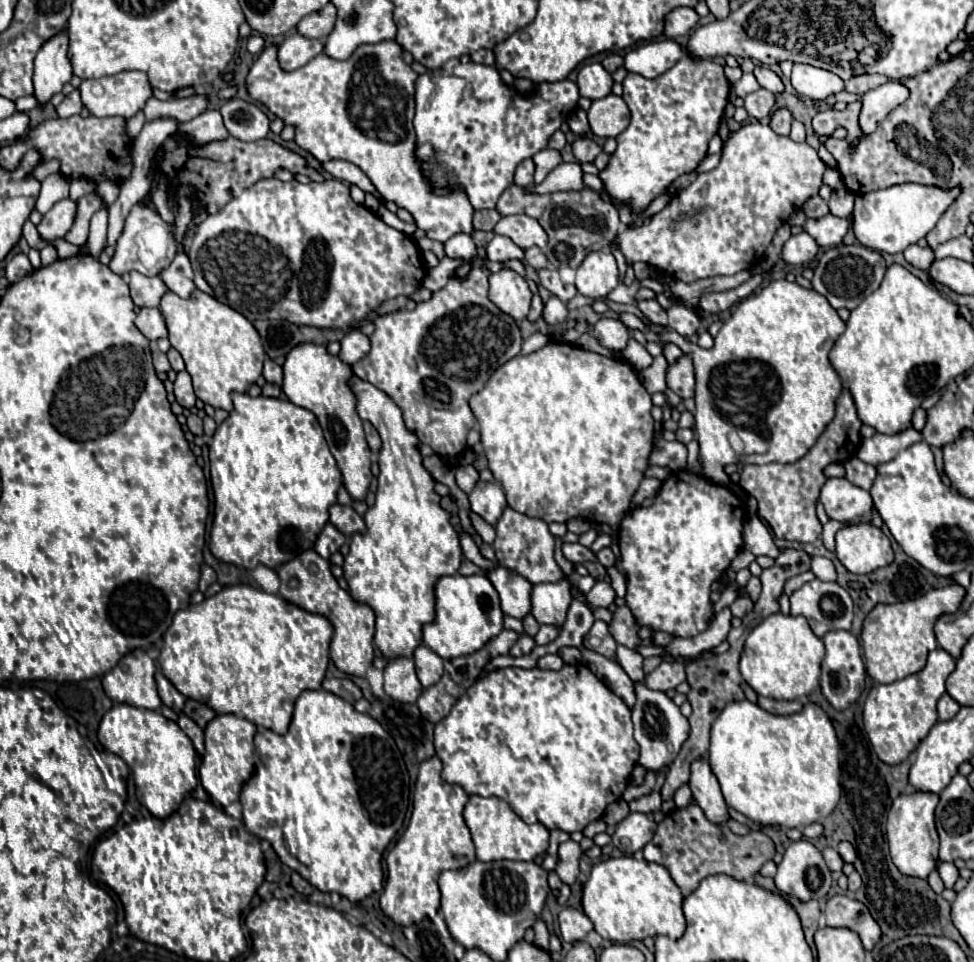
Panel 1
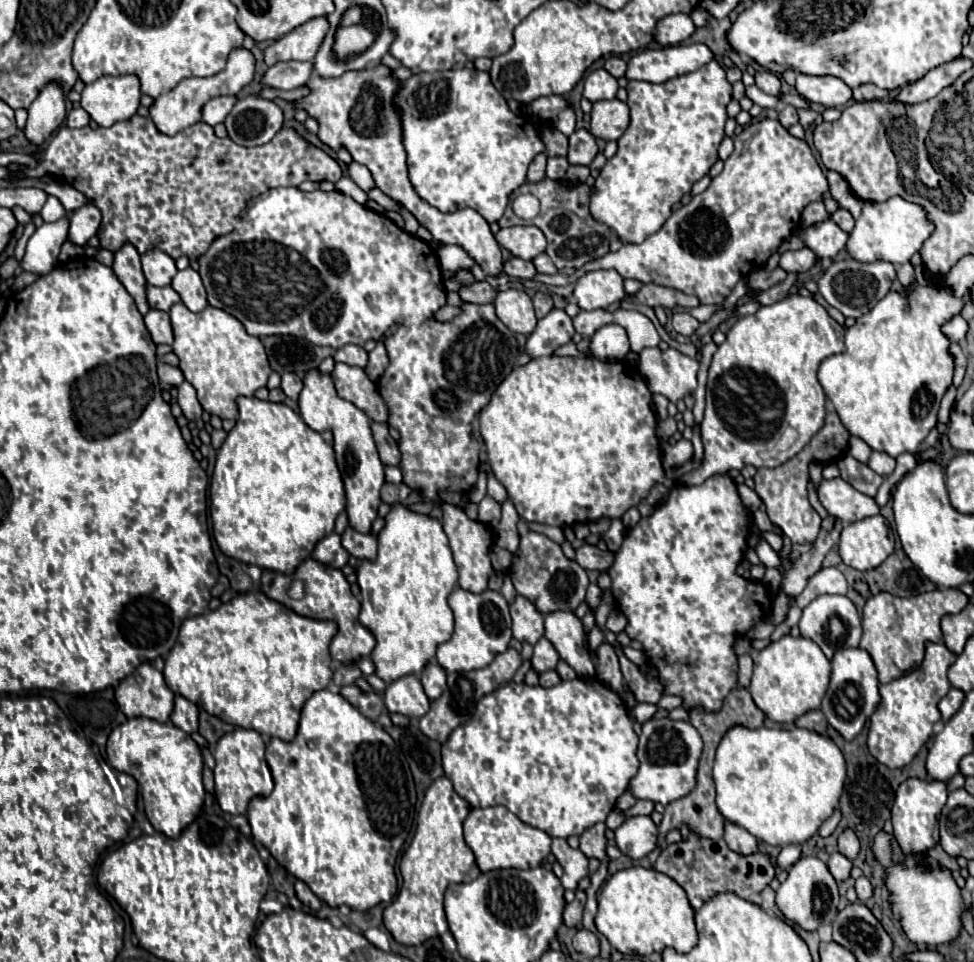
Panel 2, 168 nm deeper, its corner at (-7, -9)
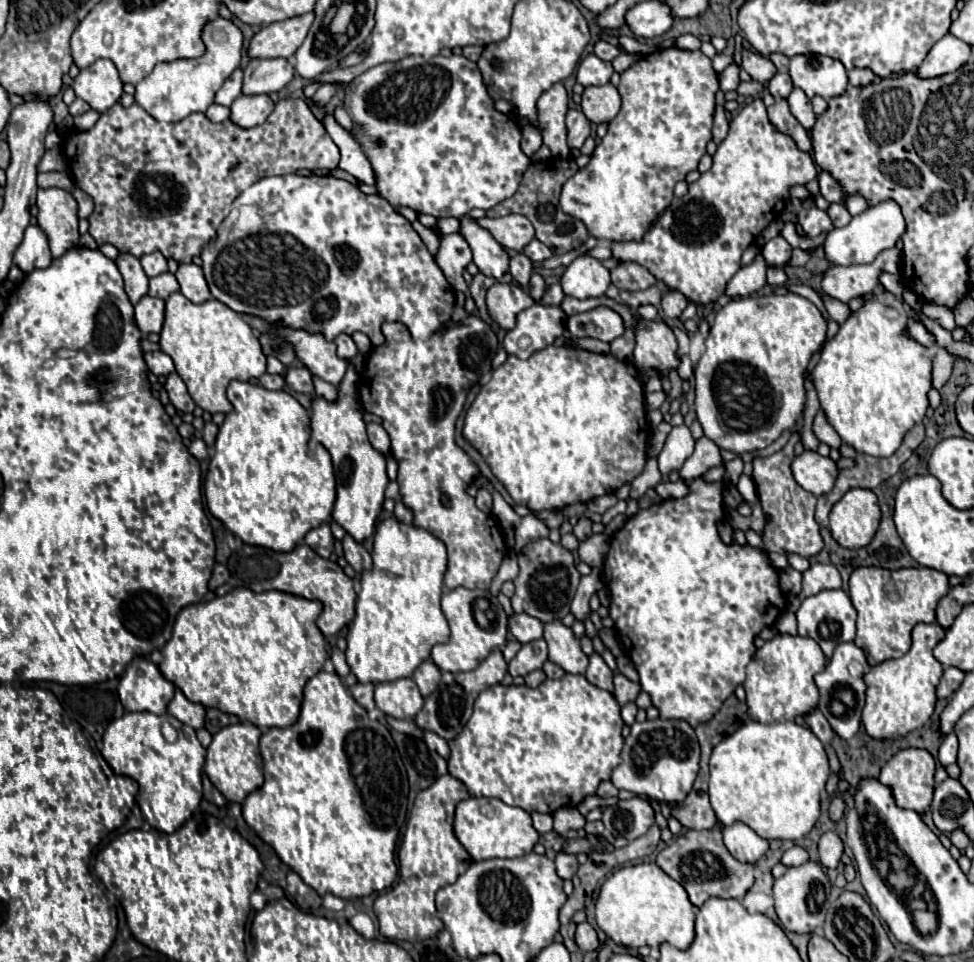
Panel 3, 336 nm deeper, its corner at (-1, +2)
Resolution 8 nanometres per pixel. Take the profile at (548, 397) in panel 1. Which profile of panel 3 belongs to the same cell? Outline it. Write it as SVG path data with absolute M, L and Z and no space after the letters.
M550 345L542 351L532 353L526 361L510 355L506 359L504 365L500 365L494 373L492 379L480 389L478 397L474 399L474 403L470 405L470 409L466 411L466 419L464 419L464 437L482 453L482 457L486 459L486 463L490 465L492 473L498 477L498 481L506 487L508 495L512 497L512 501L516 505L524 505L532 511L542 511L542 509L564 509L566 505L572 503L586 503L590 499L608 495L608 493L616 493L622 485L632 483L646 467L646 443L648 443L648 419L646 419L646 407L644 407L644 389L642 389L642 377L638 373L638 369L632 363L626 361L618 361L614 355L606 353L590 353L584 351L580 347L556 347Z

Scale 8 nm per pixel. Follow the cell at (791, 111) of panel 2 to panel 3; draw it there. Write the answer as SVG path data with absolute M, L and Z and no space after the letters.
M786 71L782 73L776 73L770 81L768 81L768 91L772 93L774 99L788 99L790 93L792 93L794 85L792 85L792 79Z

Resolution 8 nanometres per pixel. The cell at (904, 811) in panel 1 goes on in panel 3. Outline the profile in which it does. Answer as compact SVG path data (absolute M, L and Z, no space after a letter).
M904 749L898 751L884 767L880 773L880 783L892 789L892 797L900 809L912 809L918 815L924 815L930 809L932 803L932 793L934 793L934 769L936 761L934 757L924 751L924 749Z

